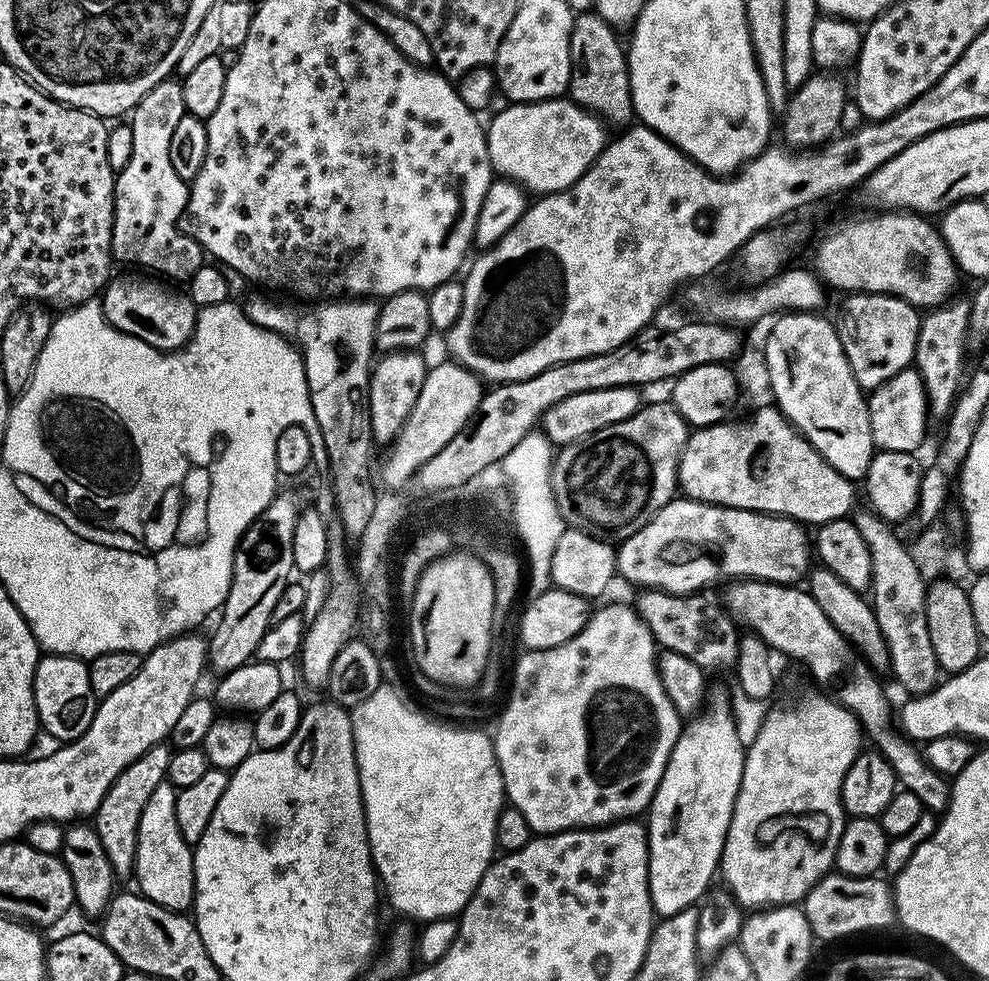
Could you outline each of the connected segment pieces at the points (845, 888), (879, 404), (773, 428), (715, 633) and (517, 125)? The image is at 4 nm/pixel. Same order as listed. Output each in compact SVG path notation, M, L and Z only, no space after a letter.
M836 870L823 876L806 894L802 907L810 922L810 930L817 941L840 940L859 932L876 932L888 928L897 919L894 888L891 883L874 876L846 876Z
M906 367L898 374L894 374L894 378L882 382L882 386L871 389L867 402L872 443L879 451L916 452L919 449L919 444L923 442L924 435L928 432L930 417L928 395L915 367Z
M757 408L752 414L749 420L740 420L737 424L711 424L695 429L689 435L678 462L676 483L679 491L687 499L721 504L723 508L741 508L751 512L767 512L774 516L791 516L805 526L819 526L831 520L845 519L857 507L857 485L838 474L838 470L834 470L834 466L830 466L830 462L826 462L822 454L814 450L811 442L782 415L779 408Z
M650 588L639 593L640 597L634 601L636 613L646 622L646 626L652 632L652 637L656 639L657 645L663 651L677 652L682 654L682 658L690 658L698 667L704 669L705 673L720 672L723 668L728 670L735 669L736 659L739 656L739 640L741 633L738 631L738 625L727 611L719 603L707 600L707 595L693 594L691 596L679 596L663 592L657 588Z
M570 98L512 102L491 118L486 124L486 135L493 173L522 185L537 197L574 186L610 139L604 121Z

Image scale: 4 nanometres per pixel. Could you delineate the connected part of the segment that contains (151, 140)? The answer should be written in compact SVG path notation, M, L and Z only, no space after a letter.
M169 78L158 82L150 94L146 94L130 113L130 127L134 134L134 150L130 150L130 162L115 173L114 218L112 219L112 259L124 264L133 264L133 269L147 270L169 281L186 282L206 263L206 253L199 242L188 235L182 227L184 207L188 205L189 181L178 178L174 165L170 163L170 138L178 122L185 116L182 83Z

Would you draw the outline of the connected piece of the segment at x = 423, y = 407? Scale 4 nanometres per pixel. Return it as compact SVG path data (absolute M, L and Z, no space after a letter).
M432 364L426 378L422 382L422 394L418 394L418 402L414 402L414 410L406 418L402 430L396 435L387 449L388 457L378 464L378 480L385 489L400 490L404 483L411 481L420 467L442 446L468 425L468 419L476 413L476 407L482 395L482 381L469 368L461 364Z

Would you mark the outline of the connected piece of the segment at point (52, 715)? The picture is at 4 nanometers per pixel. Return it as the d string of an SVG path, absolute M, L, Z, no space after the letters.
M41 655L34 674L34 702L40 728L48 731L56 742L76 740L94 722L98 698L90 690L90 674L85 661L75 656Z

